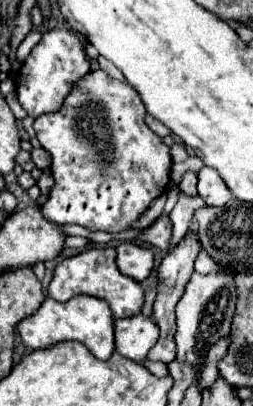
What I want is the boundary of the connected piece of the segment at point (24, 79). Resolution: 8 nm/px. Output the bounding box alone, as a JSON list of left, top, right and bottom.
[16,30,90,118]

